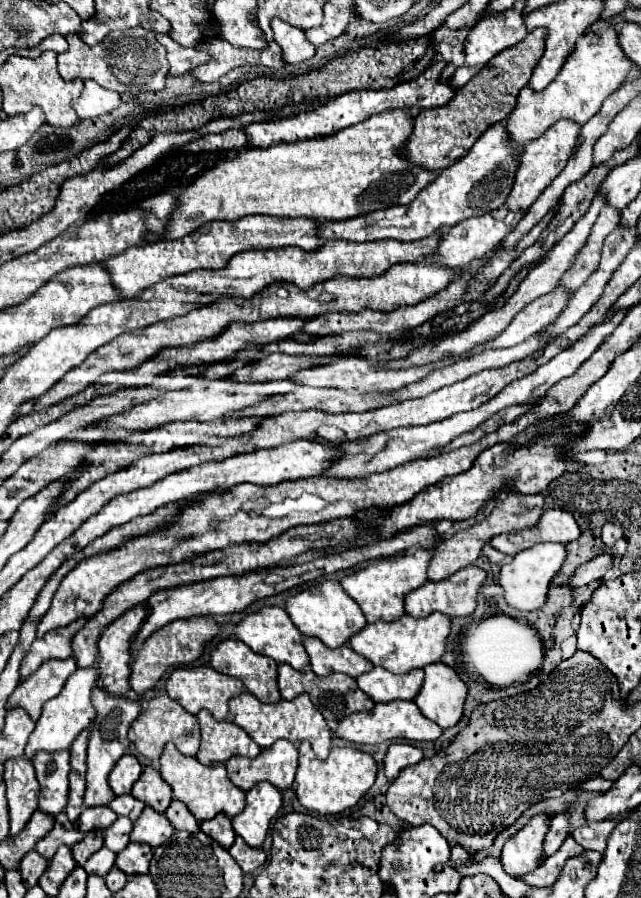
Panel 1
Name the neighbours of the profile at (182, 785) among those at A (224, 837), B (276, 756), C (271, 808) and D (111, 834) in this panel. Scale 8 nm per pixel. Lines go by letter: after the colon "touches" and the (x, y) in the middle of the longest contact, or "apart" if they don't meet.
A: touches (215, 816)
B: touches (231, 780)
C: touches (243, 808)
D: apart

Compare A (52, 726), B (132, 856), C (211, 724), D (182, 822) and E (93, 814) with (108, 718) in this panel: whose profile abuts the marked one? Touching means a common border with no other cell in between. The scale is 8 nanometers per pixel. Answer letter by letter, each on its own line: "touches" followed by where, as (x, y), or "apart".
A: touches (92, 705)
B: apart
C: apart
D: apart
E: touches (96, 806)

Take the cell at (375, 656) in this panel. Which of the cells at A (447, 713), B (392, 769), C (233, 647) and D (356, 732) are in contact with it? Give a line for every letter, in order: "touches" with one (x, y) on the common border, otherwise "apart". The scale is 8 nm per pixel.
A: touches (432, 663)
B: apart
C: apart
D: apart

